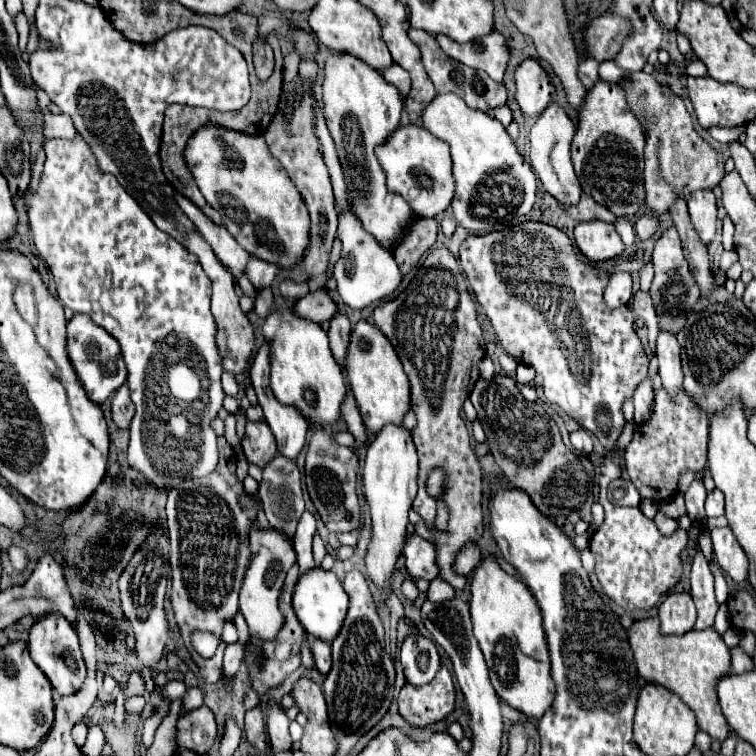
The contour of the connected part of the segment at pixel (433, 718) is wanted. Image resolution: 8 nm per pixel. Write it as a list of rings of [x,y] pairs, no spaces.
[[[441,665],[437,677],[423,687],[405,685],[399,693],[399,713],[415,727],[425,727],[445,719],[455,707],[455,687],[451,673]]]

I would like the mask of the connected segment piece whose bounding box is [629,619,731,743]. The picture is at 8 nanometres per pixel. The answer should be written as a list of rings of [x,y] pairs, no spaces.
[[[641,619],[629,629],[629,643],[633,645],[633,653],[637,657],[639,675],[649,683],[663,685],[681,697],[681,701],[685,701],[685,705],[695,713],[699,729],[709,733],[711,739],[723,743],[729,735],[729,725],[717,701],[717,681],[731,673],[731,655],[729,647],[723,643],[723,637],[713,627],[703,631],[693,629],[685,635],[663,637],[659,633],[657,619]]]

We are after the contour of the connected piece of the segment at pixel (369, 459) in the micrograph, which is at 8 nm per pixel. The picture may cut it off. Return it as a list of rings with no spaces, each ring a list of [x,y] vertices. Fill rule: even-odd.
[[[387,425],[387,429],[373,439],[363,461],[363,483],[371,511],[371,543],[365,555],[367,575],[379,591],[391,591],[393,569],[403,555],[407,539],[407,513],[417,493],[417,453],[405,427]]]

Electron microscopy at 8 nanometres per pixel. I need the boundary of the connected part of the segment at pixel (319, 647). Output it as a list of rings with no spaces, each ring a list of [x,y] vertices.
[[[313,641],[311,643],[311,653],[315,659],[315,667],[321,675],[327,675],[331,669],[331,645],[325,641]]]

